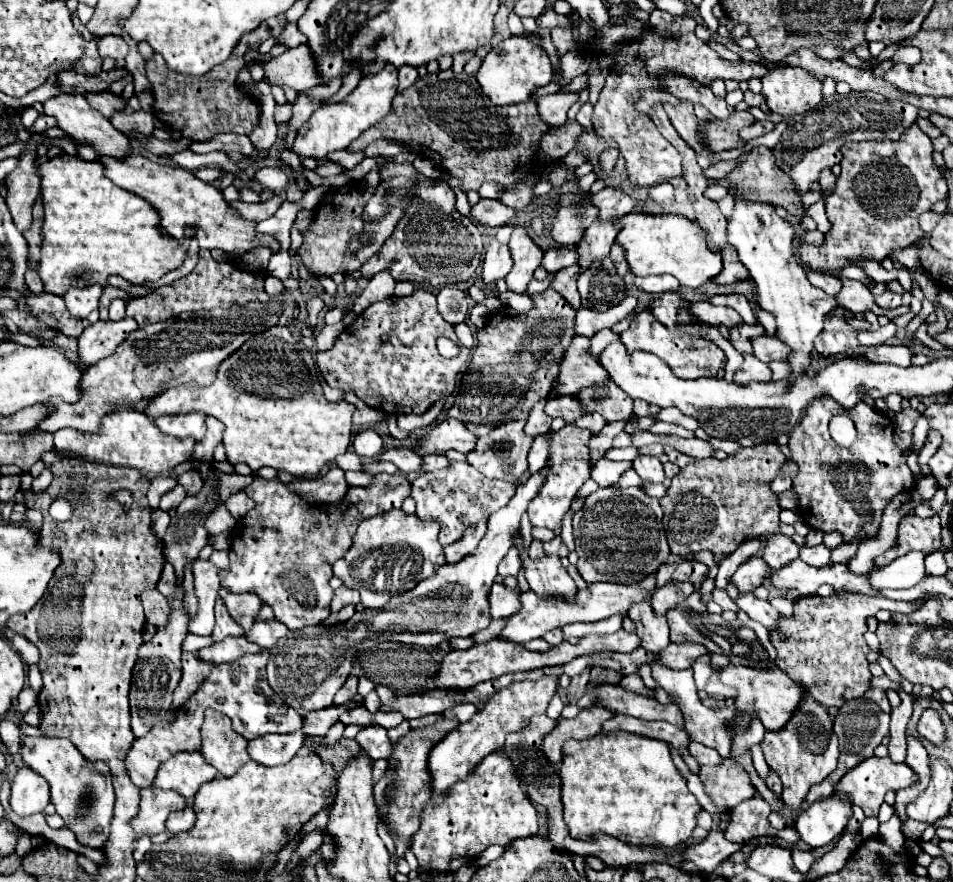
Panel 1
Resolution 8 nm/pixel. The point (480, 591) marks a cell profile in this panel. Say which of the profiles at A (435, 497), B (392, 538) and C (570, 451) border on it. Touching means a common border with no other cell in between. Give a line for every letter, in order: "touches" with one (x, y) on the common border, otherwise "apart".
A: touches (505, 504)
B: touches (422, 579)
C: touches (539, 488)

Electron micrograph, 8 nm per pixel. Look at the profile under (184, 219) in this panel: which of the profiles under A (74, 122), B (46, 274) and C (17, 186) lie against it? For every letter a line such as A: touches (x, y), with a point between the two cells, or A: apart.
A: touches (111, 156)
B: touches (133, 193)
C: apart

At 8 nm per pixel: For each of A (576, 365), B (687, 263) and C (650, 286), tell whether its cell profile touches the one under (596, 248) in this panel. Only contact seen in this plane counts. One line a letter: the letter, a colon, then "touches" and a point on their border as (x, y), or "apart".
A: apart
B: touches (618, 231)
C: apart

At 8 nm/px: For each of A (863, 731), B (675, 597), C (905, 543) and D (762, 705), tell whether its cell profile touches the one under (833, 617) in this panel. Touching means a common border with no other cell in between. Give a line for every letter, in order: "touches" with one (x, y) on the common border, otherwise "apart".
A: touches (847, 703)
B: apart
C: apart
D: touches (790, 676)

